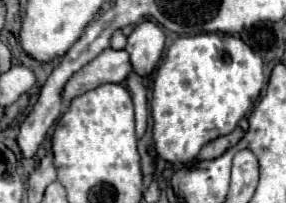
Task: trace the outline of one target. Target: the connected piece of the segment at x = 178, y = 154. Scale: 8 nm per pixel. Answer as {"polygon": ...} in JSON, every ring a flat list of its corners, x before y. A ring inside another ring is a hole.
{"polygon":[[203,33,175,39,165,51,163,63,157,69,153,81,151,115,153,115,153,143,157,155,167,159,169,163,193,161,203,145,221,135,229,135,239,125,239,121,253,109,255,101,261,95,263,85,265,75,261,57,255,55,237,35]]}

